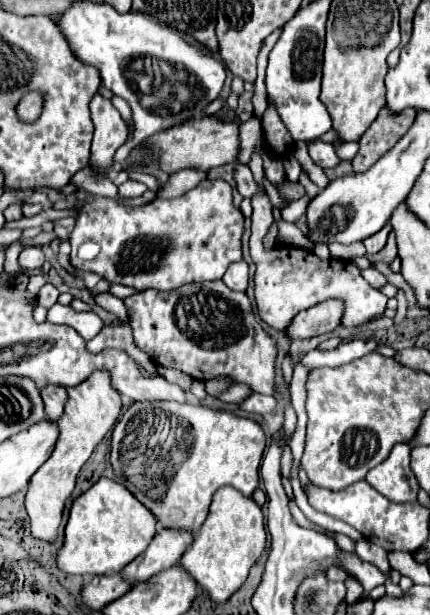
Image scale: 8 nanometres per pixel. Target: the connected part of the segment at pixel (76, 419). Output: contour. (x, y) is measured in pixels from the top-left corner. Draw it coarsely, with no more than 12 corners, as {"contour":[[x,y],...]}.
{"contour":[[108,374],[68,388],[54,452],[30,478],[32,534],[54,542],[64,502],[116,424]]}

